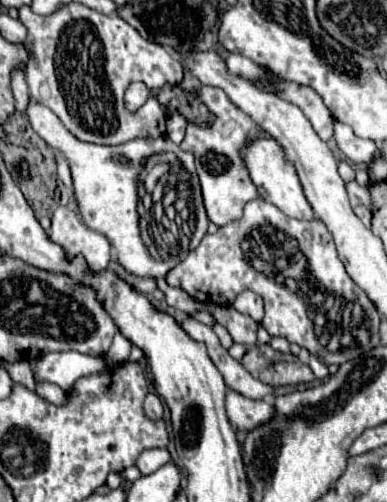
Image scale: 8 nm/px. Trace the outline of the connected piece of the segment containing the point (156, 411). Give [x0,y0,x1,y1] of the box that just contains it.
[145,393,163,419]

